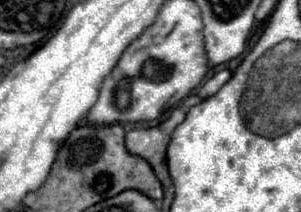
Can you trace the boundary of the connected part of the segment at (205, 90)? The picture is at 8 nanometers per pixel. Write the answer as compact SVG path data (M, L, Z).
M227 68L217 70L217 72L199 88L199 98L209 98L209 96L213 96L229 78L231 78L231 72L229 72Z

